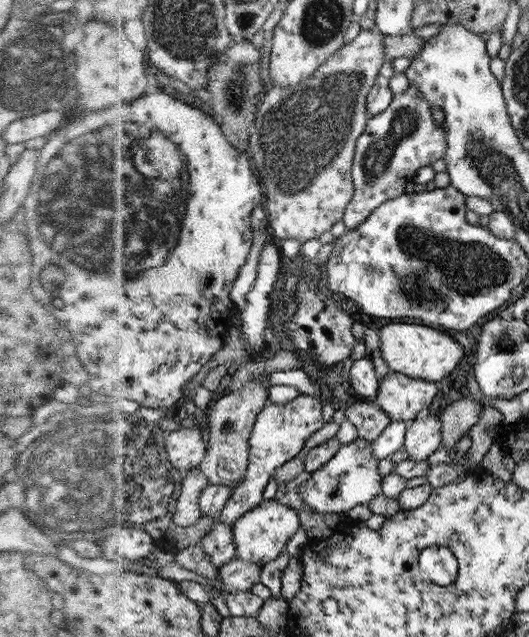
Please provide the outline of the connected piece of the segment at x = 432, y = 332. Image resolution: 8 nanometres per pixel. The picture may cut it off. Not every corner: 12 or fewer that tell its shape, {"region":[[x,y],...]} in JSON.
{"region":[[388,324],[379,333],[391,371],[437,383],[464,350],[442,330]]}

